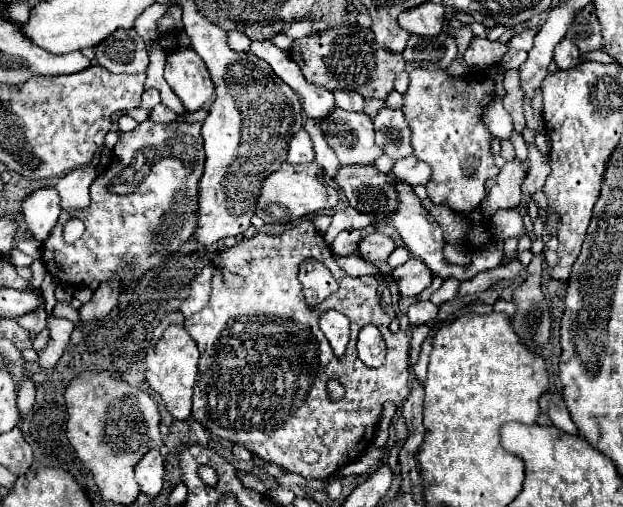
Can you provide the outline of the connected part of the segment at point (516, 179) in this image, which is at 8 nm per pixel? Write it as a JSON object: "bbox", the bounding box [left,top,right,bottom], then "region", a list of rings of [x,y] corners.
{"bbox":[483,159,527,217],"region":[[[521,159],[507,161],[501,171],[499,179],[487,181],[487,197],[483,201],[483,211],[487,217],[491,217],[497,209],[513,209],[521,201],[521,183],[525,179],[527,171],[521,165]]]}

